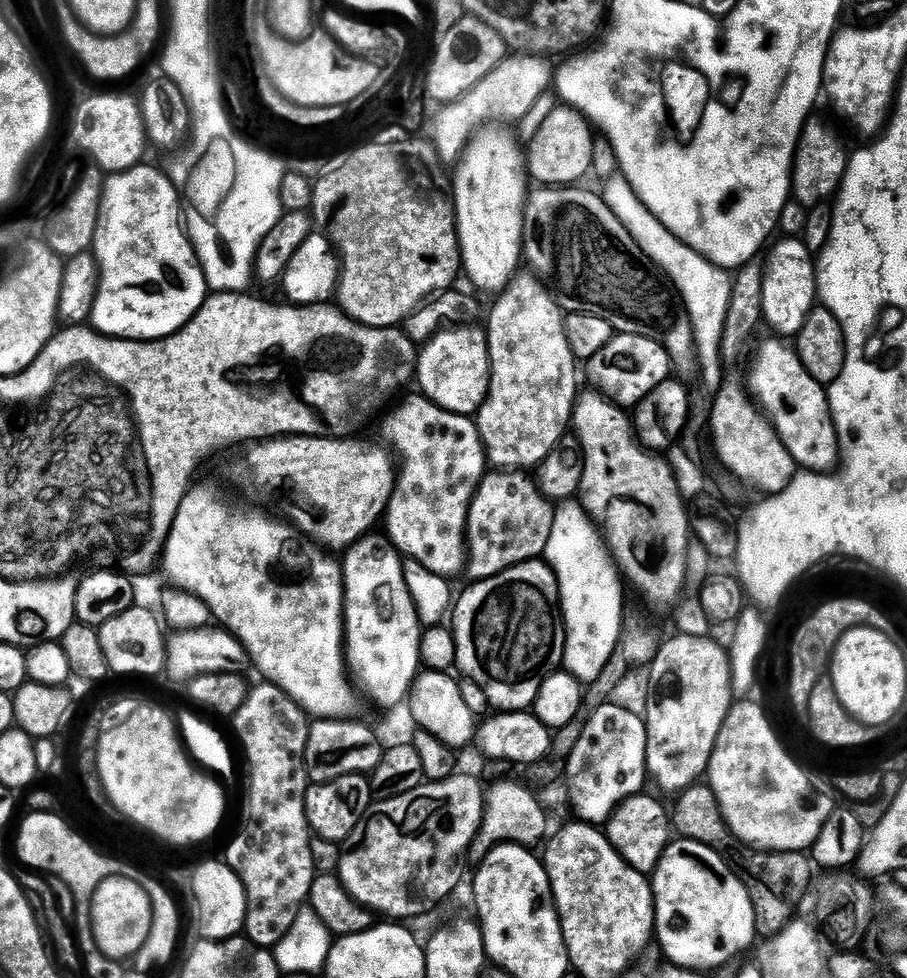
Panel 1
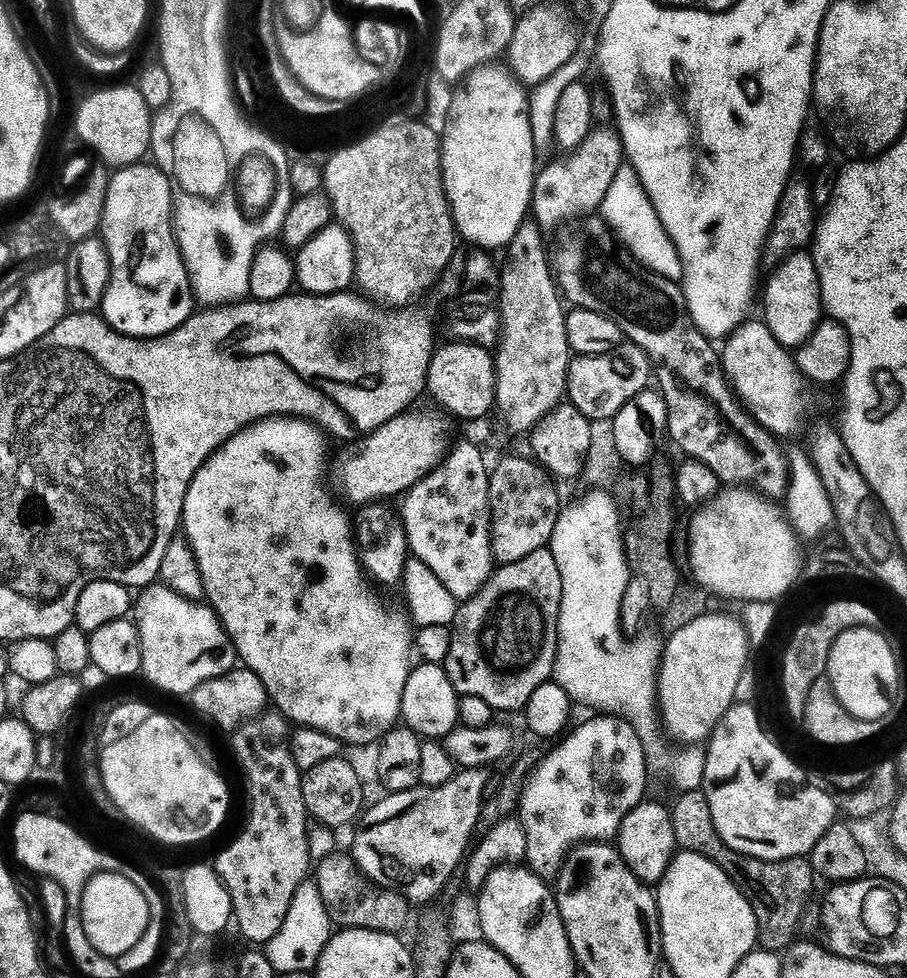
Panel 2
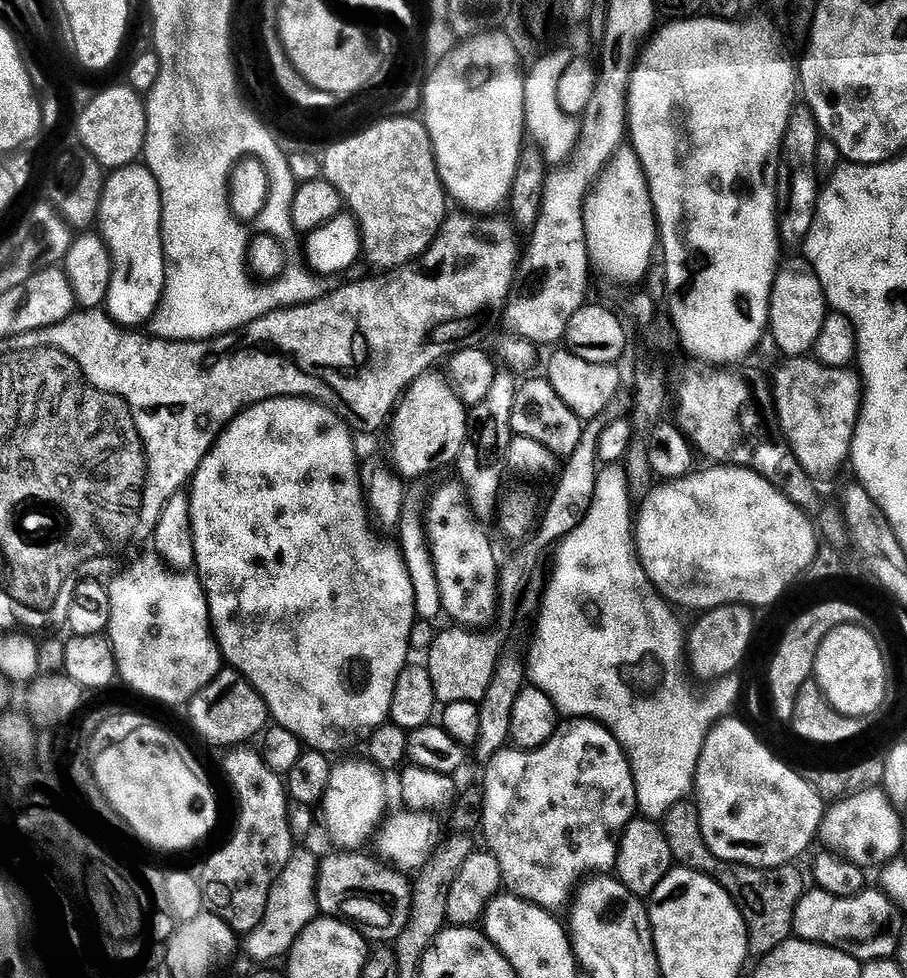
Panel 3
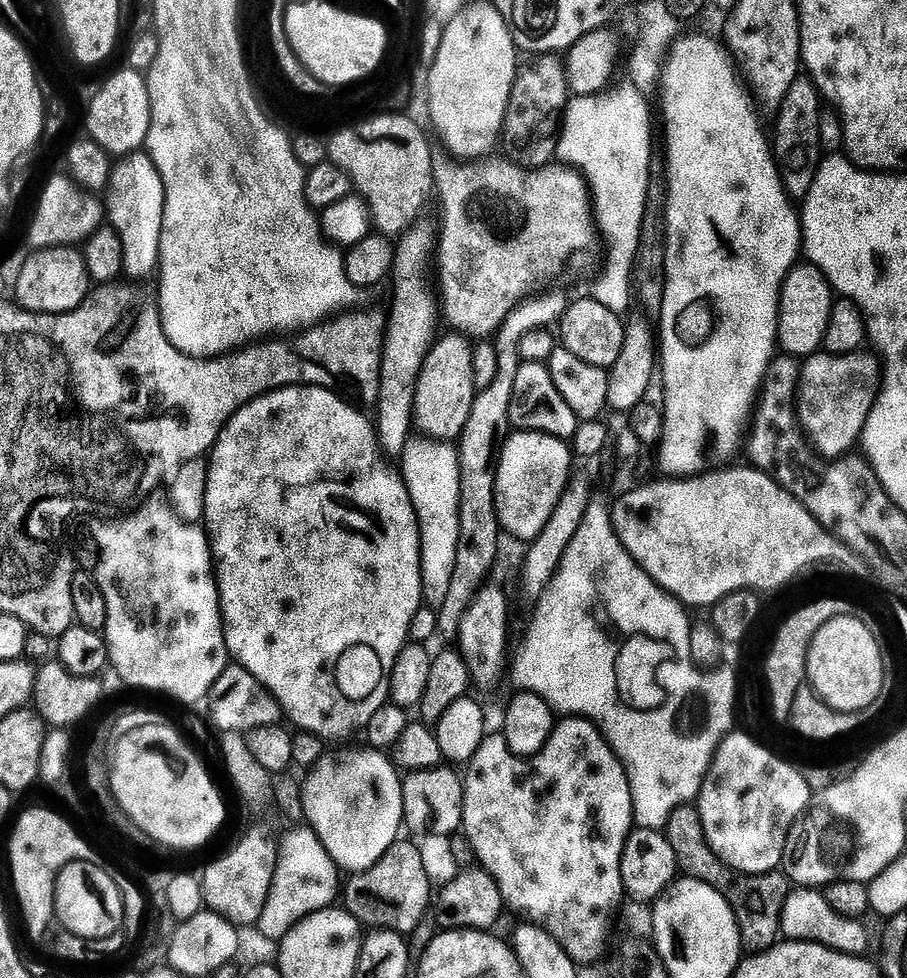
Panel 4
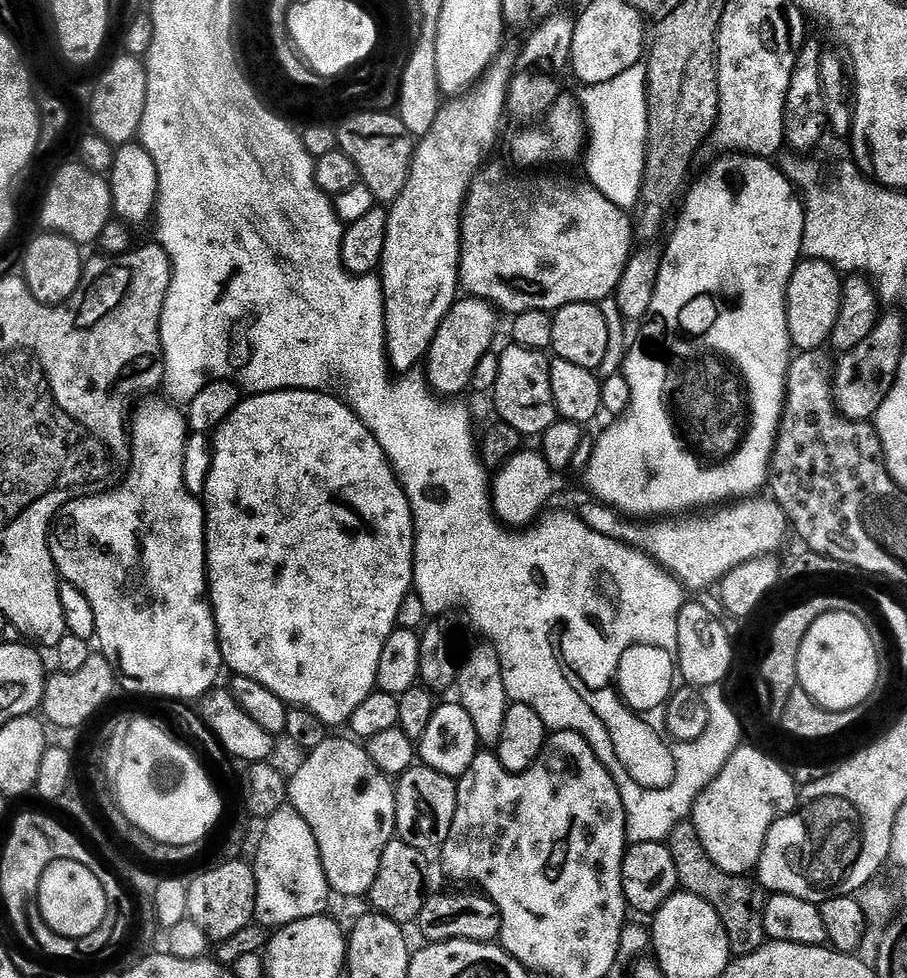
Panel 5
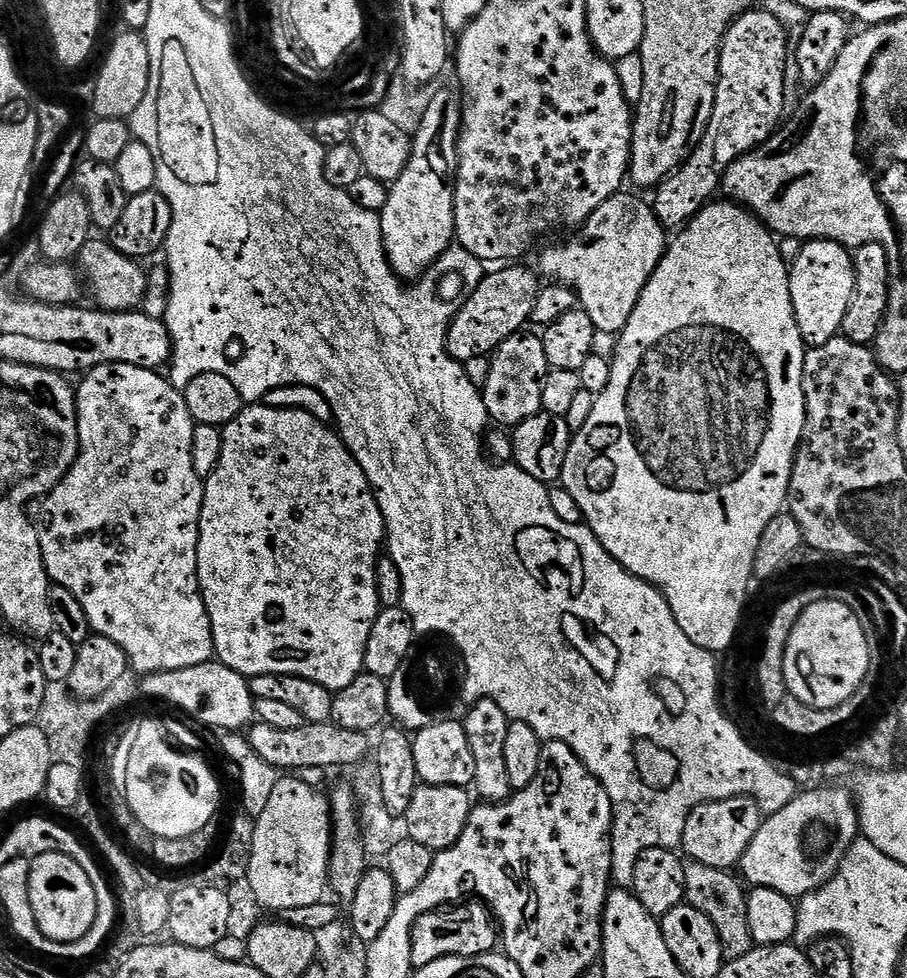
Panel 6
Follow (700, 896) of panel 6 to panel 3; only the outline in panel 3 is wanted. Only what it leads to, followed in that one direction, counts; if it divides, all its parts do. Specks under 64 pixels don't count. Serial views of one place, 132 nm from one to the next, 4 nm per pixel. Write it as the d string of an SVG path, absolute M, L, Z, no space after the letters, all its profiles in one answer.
M691 799L679 800L662 817L666 842L670 842L670 854L677 865L704 872L726 889L732 901L740 908L748 927L748 951L753 957L763 958L778 950L782 942L793 939L794 916L800 899L806 891L804 876L795 863L777 868L751 868L748 864L732 864L718 858L706 844L700 825L700 810Z

